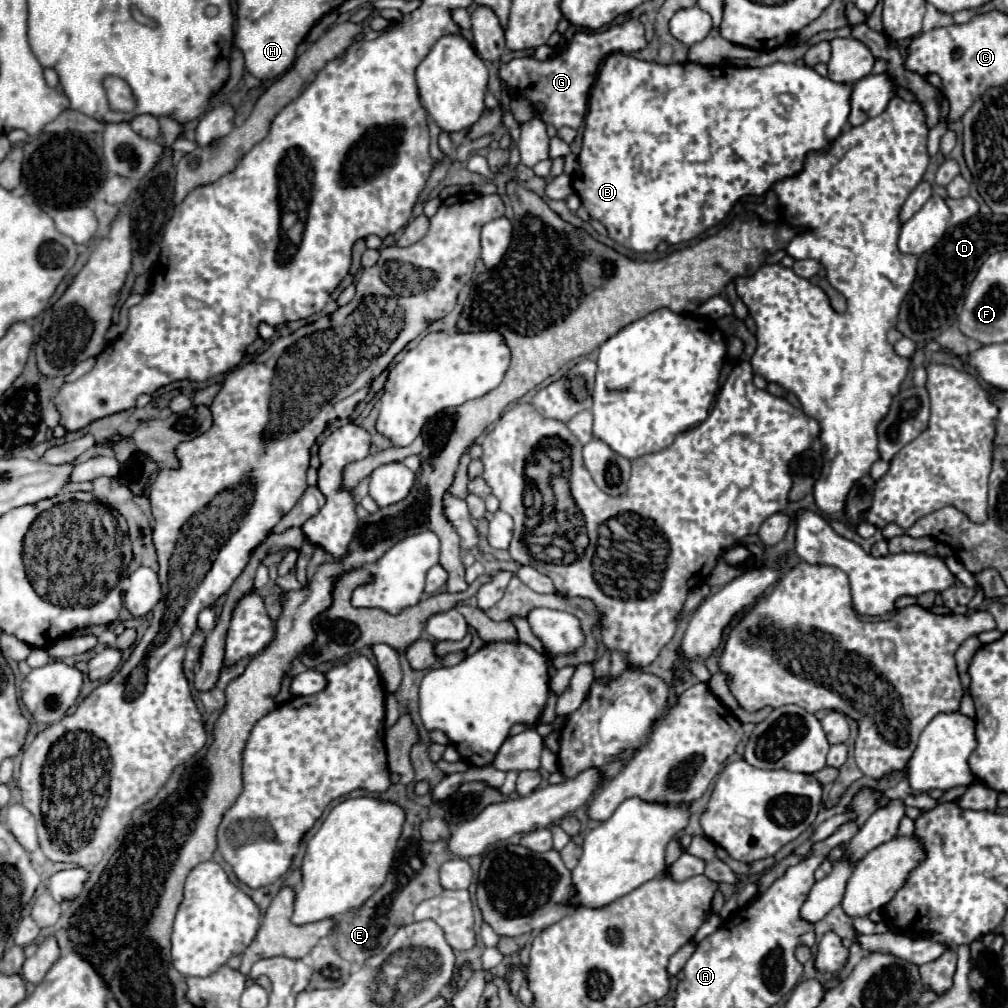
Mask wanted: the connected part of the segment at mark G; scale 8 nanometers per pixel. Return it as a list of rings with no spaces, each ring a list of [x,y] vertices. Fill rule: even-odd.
[[[630,19],[622,25],[610,25],[598,31],[578,31],[570,41],[568,49],[546,59],[538,61],[532,55],[516,57],[508,63],[500,63],[498,79],[504,81],[514,95],[520,95],[532,103],[538,117],[544,123],[560,127],[578,129],[584,123],[588,111],[588,93],[596,81],[598,67],[612,53],[636,53],[646,47],[644,25],[638,19]]]

